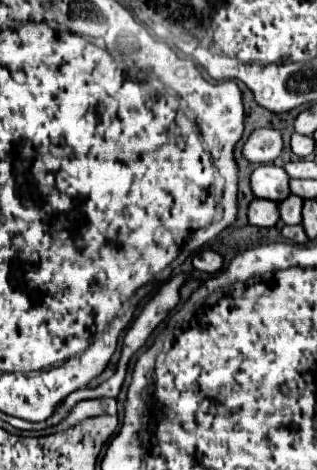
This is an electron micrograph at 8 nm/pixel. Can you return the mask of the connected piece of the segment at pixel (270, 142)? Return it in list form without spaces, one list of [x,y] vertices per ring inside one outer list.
[[[260,128],[250,134],[242,146],[242,156],[248,162],[272,162],[282,152],[282,134],[274,128]]]

